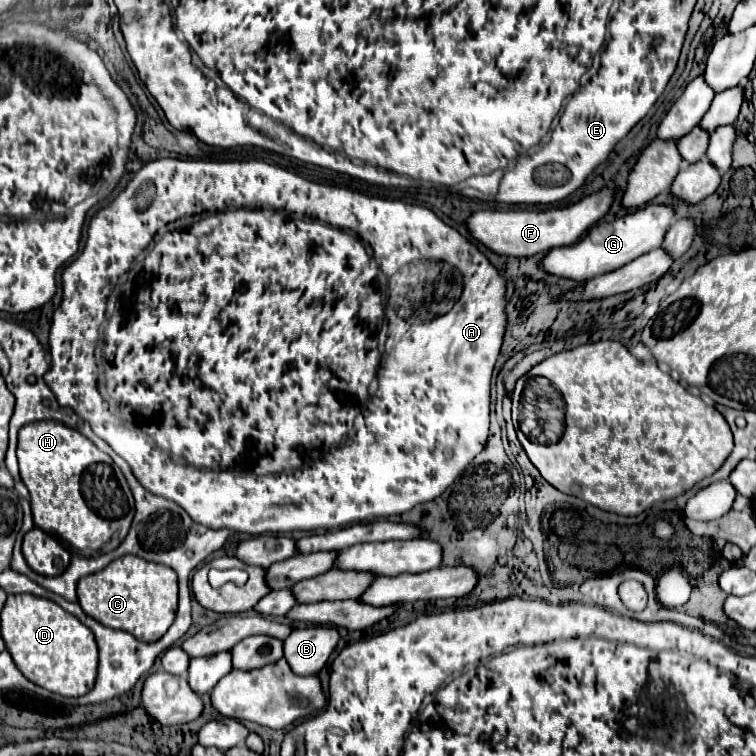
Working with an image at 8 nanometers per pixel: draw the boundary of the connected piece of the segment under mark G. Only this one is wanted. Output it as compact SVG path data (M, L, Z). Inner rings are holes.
M648 204L646 208L638 210L636 214L628 214L622 218L616 218L612 222L602 222L596 224L594 228L588 230L588 234L578 240L572 246L564 246L564 248L552 248L542 260L540 260L540 268L552 276L560 276L560 278L568 278L568 280L576 280L576 282L584 282L588 278L596 278L600 274L612 272L632 260L636 260L638 256L660 248L664 234L668 230L668 226L674 220L674 208L672 204L664 204L664 206L656 206L656 204Z

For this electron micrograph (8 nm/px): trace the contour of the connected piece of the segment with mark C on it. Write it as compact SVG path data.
M122 556L104 570L78 580L78 604L100 624L130 632L142 642L156 642L172 626L178 606L176 572L138 556Z

